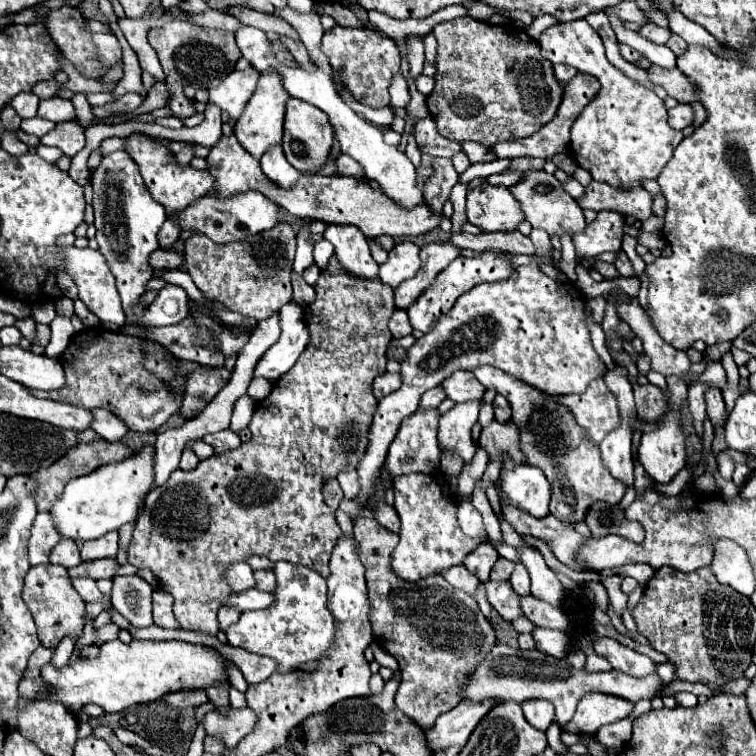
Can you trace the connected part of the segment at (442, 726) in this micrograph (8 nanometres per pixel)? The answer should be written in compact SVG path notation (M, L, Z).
M461 701L455 709L441 713L437 717L435 725L425 731L425 739L429 749L435 753L439 749L447 747L463 747L469 739L471 731L477 727L481 717L495 705L495 701L483 701L483 703L471 703Z

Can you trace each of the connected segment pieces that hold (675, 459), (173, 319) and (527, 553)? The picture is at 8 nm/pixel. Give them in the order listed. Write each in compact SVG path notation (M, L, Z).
M649 371L649 373L647 373L647 379L649 379L649 383L657 385L657 387L663 391L667 409L665 409L665 419L659 421L653 431L643 433L641 445L639 445L639 461L641 461L641 465L645 467L645 471L649 473L649 477L651 477L653 481L657 481L657 483L669 483L669 481L685 467L685 459L687 459L685 439L687 439L687 433L685 433L685 429L683 429L681 413L677 411L675 403L671 403L671 393L669 393L669 387L667 387L665 377L663 377L661 373Z
M165 285L155 301L145 309L143 323L151 327L167 327L177 325L189 315L189 297L183 287L177 285Z
M521 547L521 549L517 549L517 553L521 557L521 563L527 567L529 575L531 575L531 595L559 607L563 601L563 597L561 597L563 589L561 589L557 575L553 575L553 571L549 571L541 551L535 547Z

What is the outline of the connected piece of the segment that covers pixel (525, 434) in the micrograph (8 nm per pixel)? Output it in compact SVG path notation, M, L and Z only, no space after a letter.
M543 393L543 403L539 409L533 411L529 423L525 427L519 427L519 437L521 437L521 451L527 459L527 465L535 465L539 467L545 475L547 475L547 481L551 483L551 513L557 517L557 519L563 519L563 521L569 521L569 523L577 523L577 521L583 521L585 517L585 511L595 503L595 501L607 501L611 505L619 503L621 497L625 495L627 487L623 481L617 481L603 465L601 461L601 451L599 451L599 445L595 445L589 435L585 433L585 429L581 429L581 425L577 425L573 413L563 405L559 403L553 395L549 393Z

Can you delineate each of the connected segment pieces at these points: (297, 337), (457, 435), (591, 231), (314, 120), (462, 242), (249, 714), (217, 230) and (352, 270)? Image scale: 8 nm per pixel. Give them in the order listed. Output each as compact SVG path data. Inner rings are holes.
M287 303L281 307L281 337L279 341L261 357L255 367L255 377L281 379L299 359L299 355L309 347L309 329L303 319L303 309L297 303Z
M465 401L439 417L439 447L443 451L457 451L465 463L471 463L477 449L471 439L471 429L477 423L479 407L481 401Z
M599 211L595 221L591 221L581 233L573 235L577 257L589 259L605 251L619 251L623 239L623 223L625 217L621 213Z
M287 99L287 111L285 111L285 133L283 133L283 143L281 143L287 161L299 169L301 173L311 173L317 171L329 157L329 151L333 147L333 129L329 125L329 119L325 113L307 101L301 99Z
M519 231L513 233L483 233L483 235L469 235L469 233L461 233L455 235L451 233L447 239L447 243L459 247L459 249L471 249L471 251L481 251L481 249L503 249L507 253L525 253L525 255L537 255L535 245L531 243L529 237L521 235Z
M229 707L225 713L213 709L209 713L205 713L203 717L203 727L211 737L217 737L225 743L225 747L229 751L233 751L237 747L237 743L253 731L255 727L255 713L245 707L245 709L233 709Z
M257 191L249 193L237 193L229 199L217 199L213 193L203 195L195 203L191 203L185 211L177 215L181 229L197 229L197 233L207 235L215 243L229 243L229 241L241 241L247 235L255 235L259 231L273 229L281 221L281 209L269 201L265 195Z
M329 225L323 235L335 247L339 265L353 277L375 279L377 263L371 257L367 237L353 225Z

